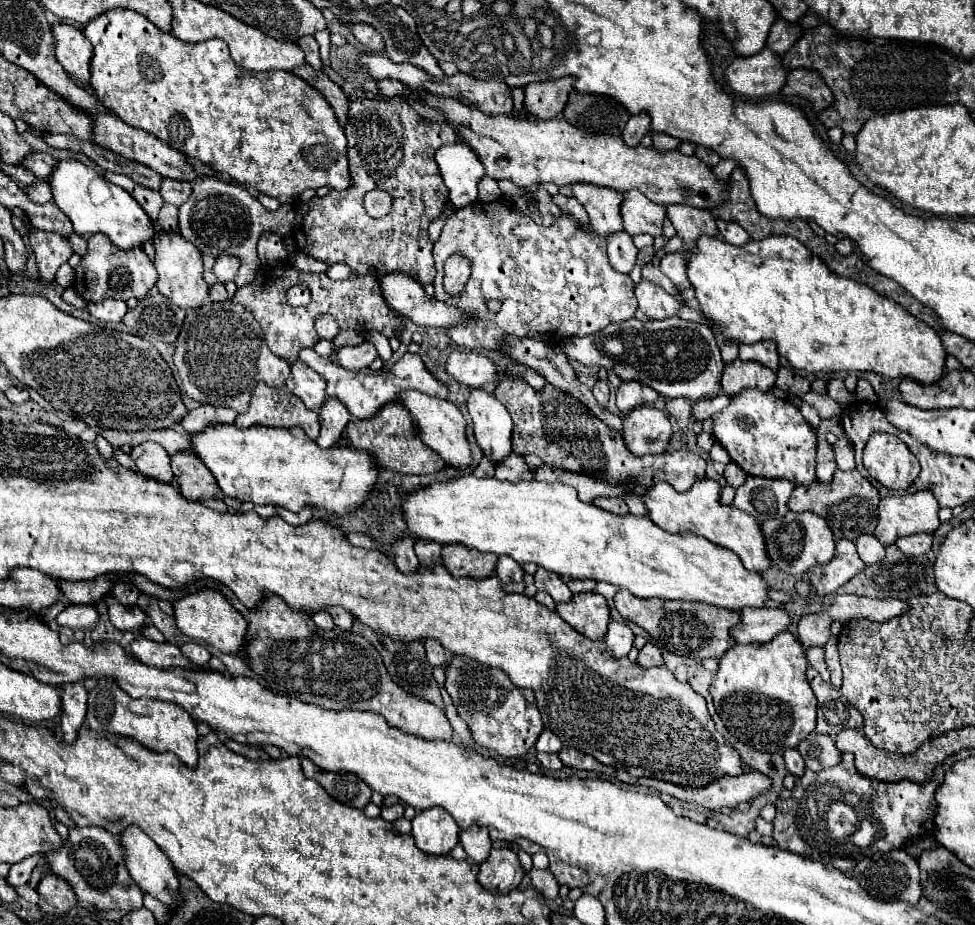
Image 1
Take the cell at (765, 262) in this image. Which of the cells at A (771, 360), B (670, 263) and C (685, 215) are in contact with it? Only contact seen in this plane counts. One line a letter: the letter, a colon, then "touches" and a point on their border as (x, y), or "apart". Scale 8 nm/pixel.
A: touches (763, 339)
B: touches (685, 270)
C: touches (698, 237)

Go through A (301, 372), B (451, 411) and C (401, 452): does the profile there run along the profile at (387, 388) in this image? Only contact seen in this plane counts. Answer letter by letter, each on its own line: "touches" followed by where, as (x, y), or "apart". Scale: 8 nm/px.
A: touches (318, 373)
B: touches (422, 393)
C: touches (377, 413)

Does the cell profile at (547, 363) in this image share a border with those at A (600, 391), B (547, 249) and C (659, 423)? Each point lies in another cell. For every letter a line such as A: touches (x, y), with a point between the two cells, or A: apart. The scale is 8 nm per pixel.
A: touches (596, 400)
B: touches (519, 338)
C: touches (622, 425)

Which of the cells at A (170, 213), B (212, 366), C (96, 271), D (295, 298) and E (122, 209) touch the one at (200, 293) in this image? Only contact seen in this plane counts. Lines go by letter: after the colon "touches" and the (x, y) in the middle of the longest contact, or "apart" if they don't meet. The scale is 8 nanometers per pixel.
A: touches (167, 231)
B: touches (198, 308)
C: touches (156, 272)
D: apart
E: touches (157, 235)

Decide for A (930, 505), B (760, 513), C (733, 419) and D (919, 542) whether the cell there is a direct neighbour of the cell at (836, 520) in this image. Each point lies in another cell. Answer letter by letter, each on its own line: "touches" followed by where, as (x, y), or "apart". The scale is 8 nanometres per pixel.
A: touches (878, 516)
B: touches (789, 499)
C: touches (806, 485)
D: apart

